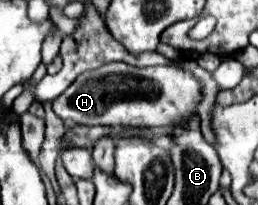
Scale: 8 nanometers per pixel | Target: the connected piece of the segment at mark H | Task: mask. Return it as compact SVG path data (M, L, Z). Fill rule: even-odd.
M110 63L94 71L84 71L60 97L54 99L54 111L64 121L78 125L130 125L136 129L176 129L176 123L184 115L198 115L198 105L202 101L202 83L182 67L132 67L126 63Z

